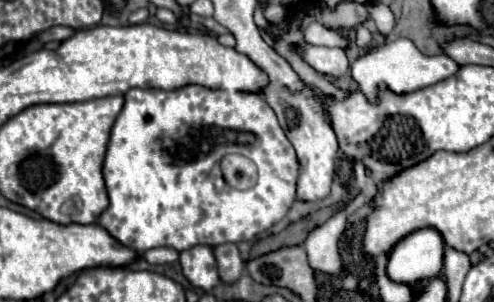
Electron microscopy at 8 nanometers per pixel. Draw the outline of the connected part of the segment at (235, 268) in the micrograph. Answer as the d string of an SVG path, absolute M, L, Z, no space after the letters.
M230 243L216 245L214 255L216 255L216 261L218 261L220 279L224 283L236 283L242 275L242 269L244 269L244 261L238 253L238 247L230 245Z

